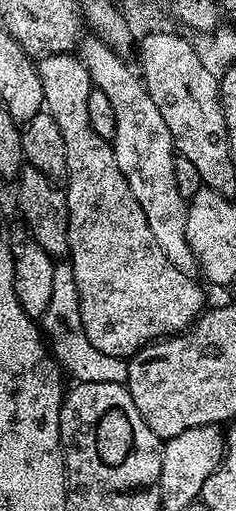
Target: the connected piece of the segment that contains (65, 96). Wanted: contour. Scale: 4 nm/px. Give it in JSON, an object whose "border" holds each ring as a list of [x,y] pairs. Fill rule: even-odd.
{"border":[[[73,53],[47,55],[37,61],[37,70],[39,79],[43,83],[44,108],[53,116],[55,123],[59,123],[59,131],[63,134],[63,147],[67,147],[69,175],[63,188],[69,212],[69,257],[75,271],[75,283],[79,287],[79,307],[83,319],[83,331],[87,331],[87,339],[91,339],[91,343],[95,343],[95,347],[99,347],[99,351],[103,351],[103,355],[128,359],[145,345],[150,345],[153,341],[160,341],[174,333],[180,333],[192,325],[206,308],[205,293],[192,281],[194,278],[190,274],[179,271],[179,267],[175,267],[175,263],[171,263],[171,259],[167,259],[167,255],[163,255],[163,247],[159,247],[159,243],[155,243],[155,235],[151,235],[151,227],[147,227],[147,215],[143,215],[143,207],[139,207],[139,199],[135,199],[135,195],[131,195],[131,187],[127,187],[127,179],[123,179],[123,171],[119,171],[119,163],[115,163],[112,144],[106,138],[104,141],[97,134],[97,129],[93,126],[93,113],[89,110],[89,96],[94,96],[95,90],[87,67],[83,67],[80,56]]]}

